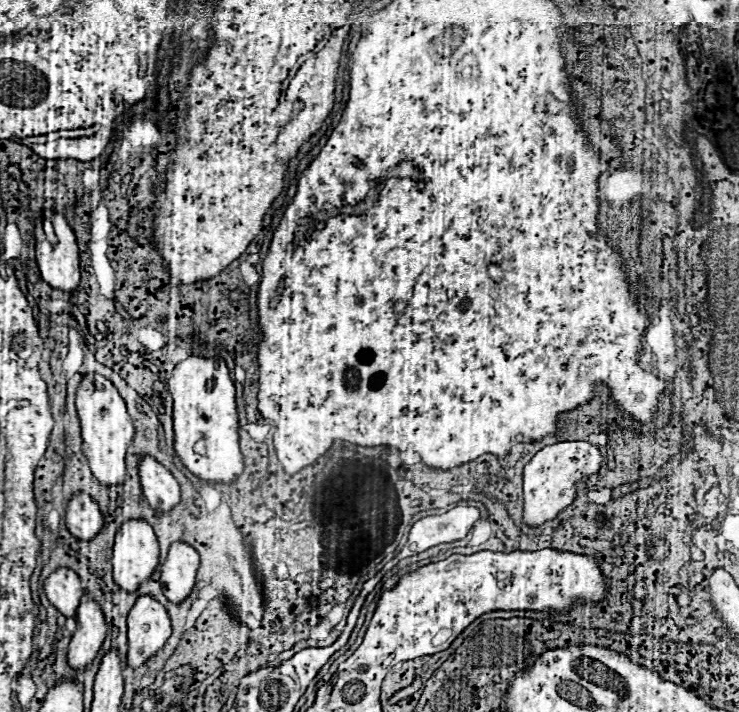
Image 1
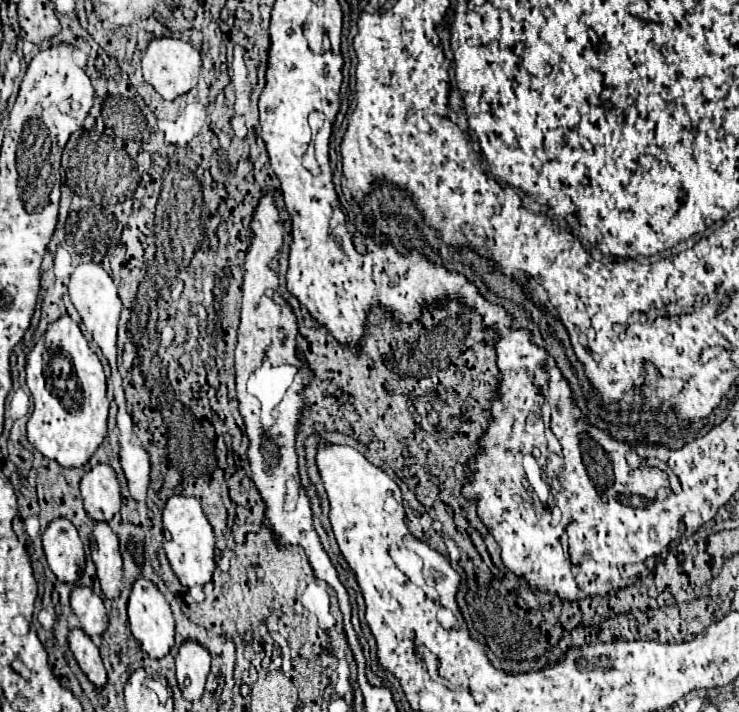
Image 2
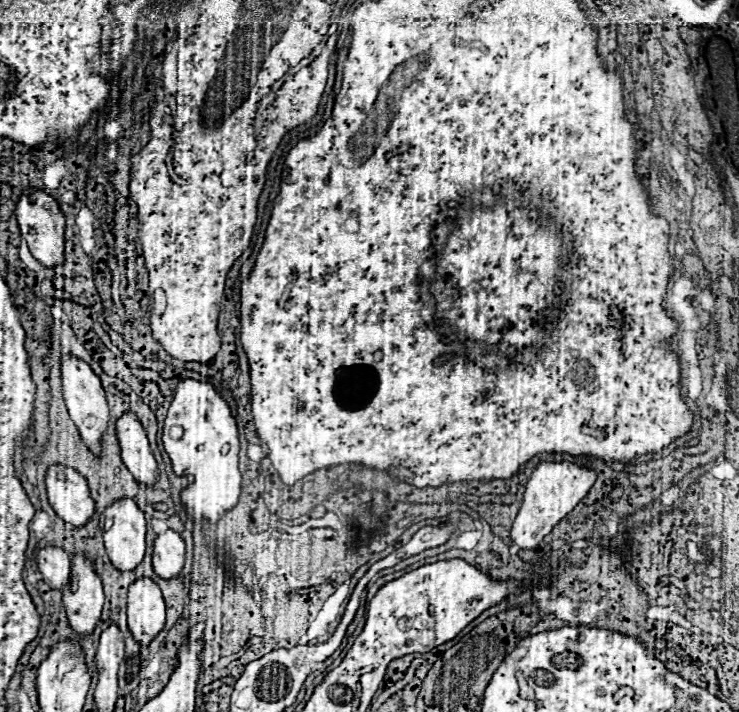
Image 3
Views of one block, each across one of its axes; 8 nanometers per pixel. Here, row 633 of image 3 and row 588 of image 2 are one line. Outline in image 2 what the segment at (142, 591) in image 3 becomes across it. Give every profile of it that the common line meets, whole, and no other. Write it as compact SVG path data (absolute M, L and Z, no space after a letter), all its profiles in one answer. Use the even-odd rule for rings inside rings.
M144 576L136 578L128 600L128 618L130 618L130 630L134 638L142 644L142 650L146 650L146 654L150 654L152 658L162 658L168 654L168 650L174 644L174 616L170 612L170 604L166 602L164 594L152 580Z

